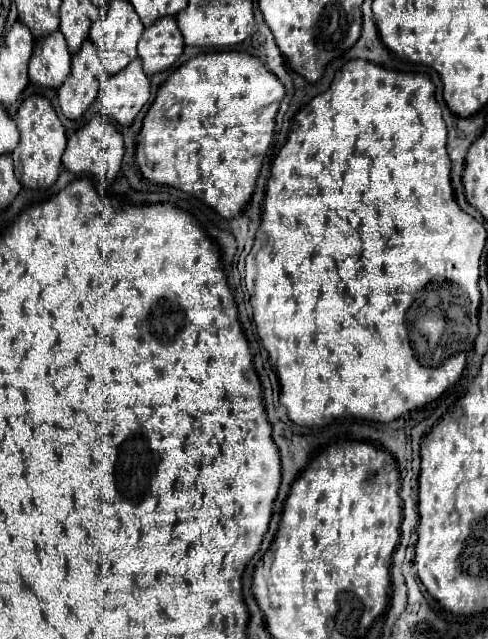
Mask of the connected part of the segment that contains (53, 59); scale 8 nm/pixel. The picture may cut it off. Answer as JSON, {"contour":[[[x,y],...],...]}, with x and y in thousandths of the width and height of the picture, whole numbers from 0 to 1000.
{"contour":[[[113,49],[72,64],[72,80],[59,99],[59,124],[72,133],[121,139],[145,111],[145,86],[125,49]]]}

